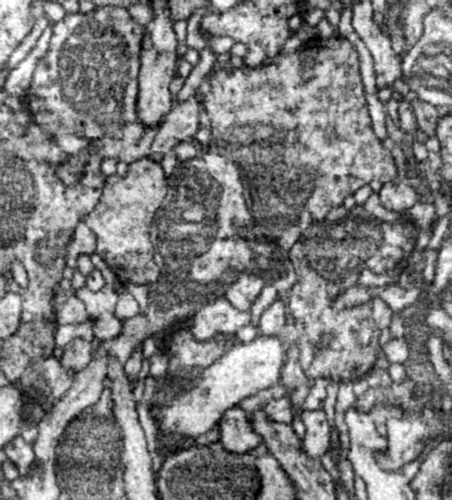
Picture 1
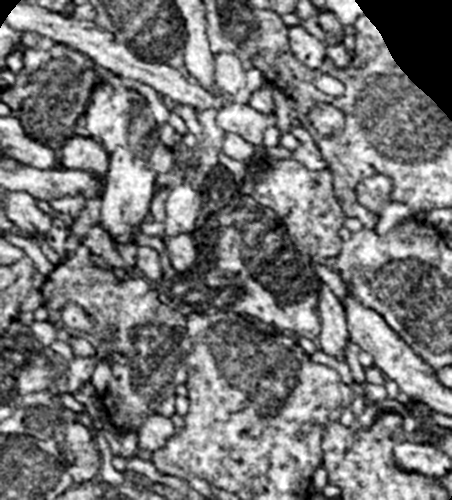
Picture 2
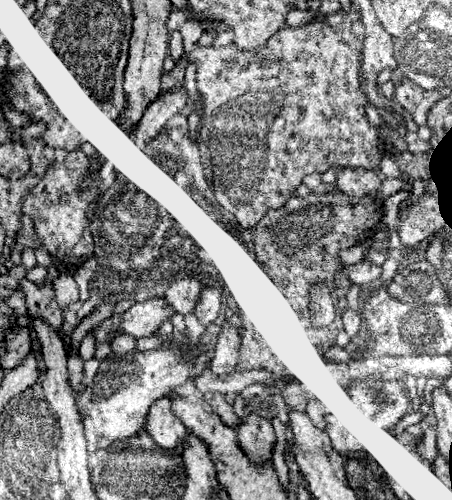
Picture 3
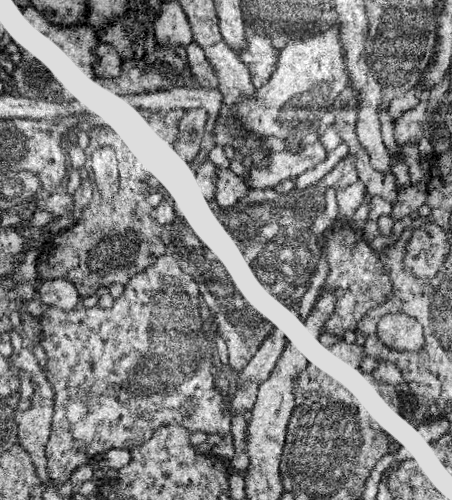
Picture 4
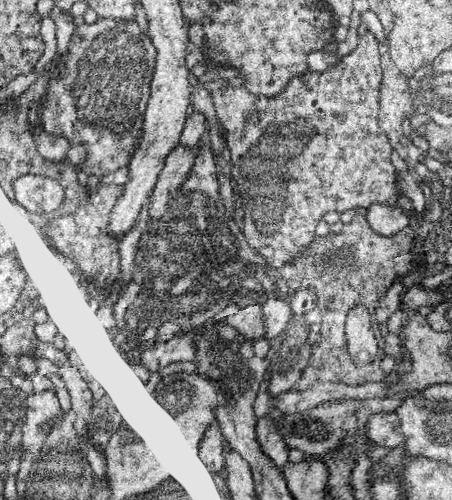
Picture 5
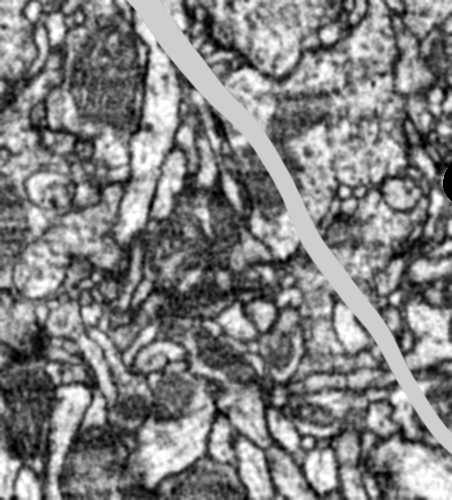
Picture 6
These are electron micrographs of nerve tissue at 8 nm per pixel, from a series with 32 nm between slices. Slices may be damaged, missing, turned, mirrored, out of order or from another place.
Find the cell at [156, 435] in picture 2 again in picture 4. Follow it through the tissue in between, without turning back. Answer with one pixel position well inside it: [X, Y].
[61, 292]

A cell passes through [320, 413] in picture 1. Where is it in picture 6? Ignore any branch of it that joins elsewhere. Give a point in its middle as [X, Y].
[321, 466]

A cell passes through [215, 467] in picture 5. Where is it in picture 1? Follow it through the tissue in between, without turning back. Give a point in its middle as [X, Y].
[234, 428]

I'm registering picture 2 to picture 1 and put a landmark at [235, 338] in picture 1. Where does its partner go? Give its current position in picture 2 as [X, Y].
[155, 218]

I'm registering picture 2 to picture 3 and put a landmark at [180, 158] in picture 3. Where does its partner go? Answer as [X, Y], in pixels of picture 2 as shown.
[283, 308]

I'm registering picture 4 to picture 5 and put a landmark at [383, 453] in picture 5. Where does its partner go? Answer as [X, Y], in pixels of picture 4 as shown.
[110, 36]

